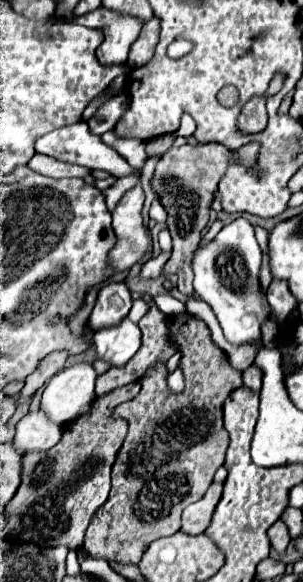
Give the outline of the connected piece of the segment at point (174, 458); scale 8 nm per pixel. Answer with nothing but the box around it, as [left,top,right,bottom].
[82,314,242,564]

